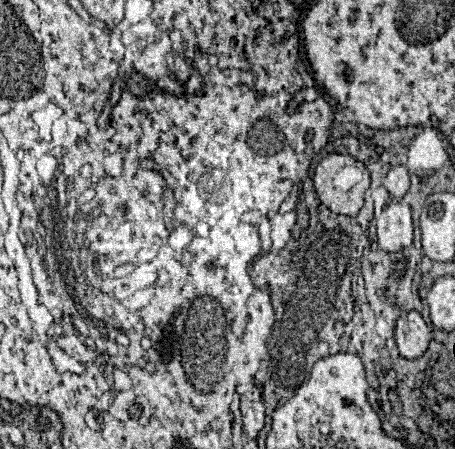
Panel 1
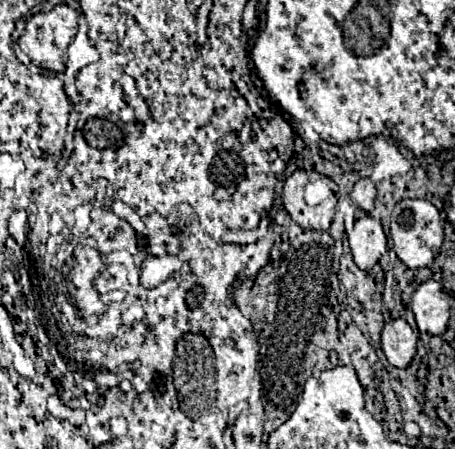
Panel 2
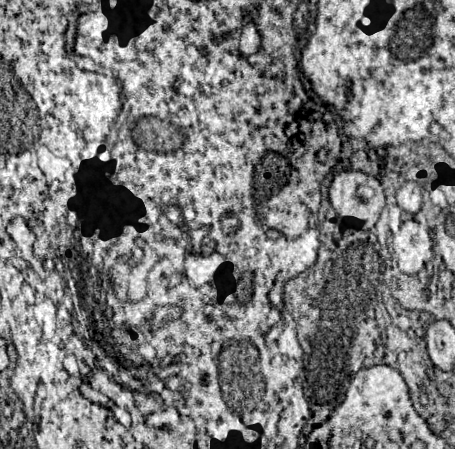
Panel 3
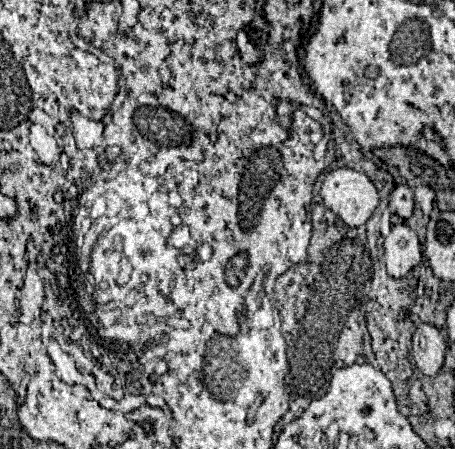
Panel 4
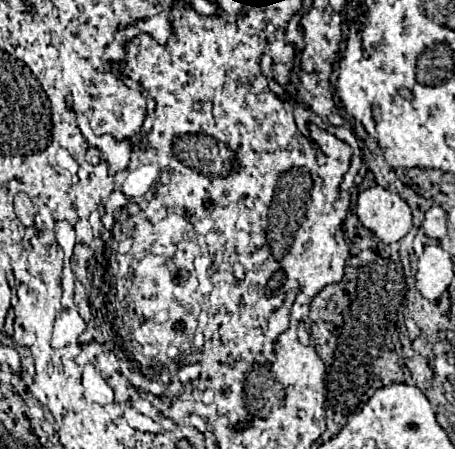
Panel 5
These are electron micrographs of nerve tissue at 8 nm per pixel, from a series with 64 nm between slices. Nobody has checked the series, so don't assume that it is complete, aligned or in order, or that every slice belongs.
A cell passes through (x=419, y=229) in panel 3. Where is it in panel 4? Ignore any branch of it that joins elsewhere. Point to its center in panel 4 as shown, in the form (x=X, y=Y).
(x=403, y=251)

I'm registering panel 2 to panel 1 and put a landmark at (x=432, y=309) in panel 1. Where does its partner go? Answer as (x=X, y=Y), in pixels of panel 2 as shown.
(x=416, y=314)

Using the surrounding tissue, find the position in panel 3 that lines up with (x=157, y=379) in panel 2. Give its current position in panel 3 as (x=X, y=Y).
(x=201, y=378)

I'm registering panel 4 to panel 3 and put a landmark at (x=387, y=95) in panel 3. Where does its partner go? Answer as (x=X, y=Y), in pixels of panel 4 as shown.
(x=385, y=96)

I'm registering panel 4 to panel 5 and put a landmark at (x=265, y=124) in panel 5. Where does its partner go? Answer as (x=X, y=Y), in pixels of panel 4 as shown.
(x=235, y=101)

